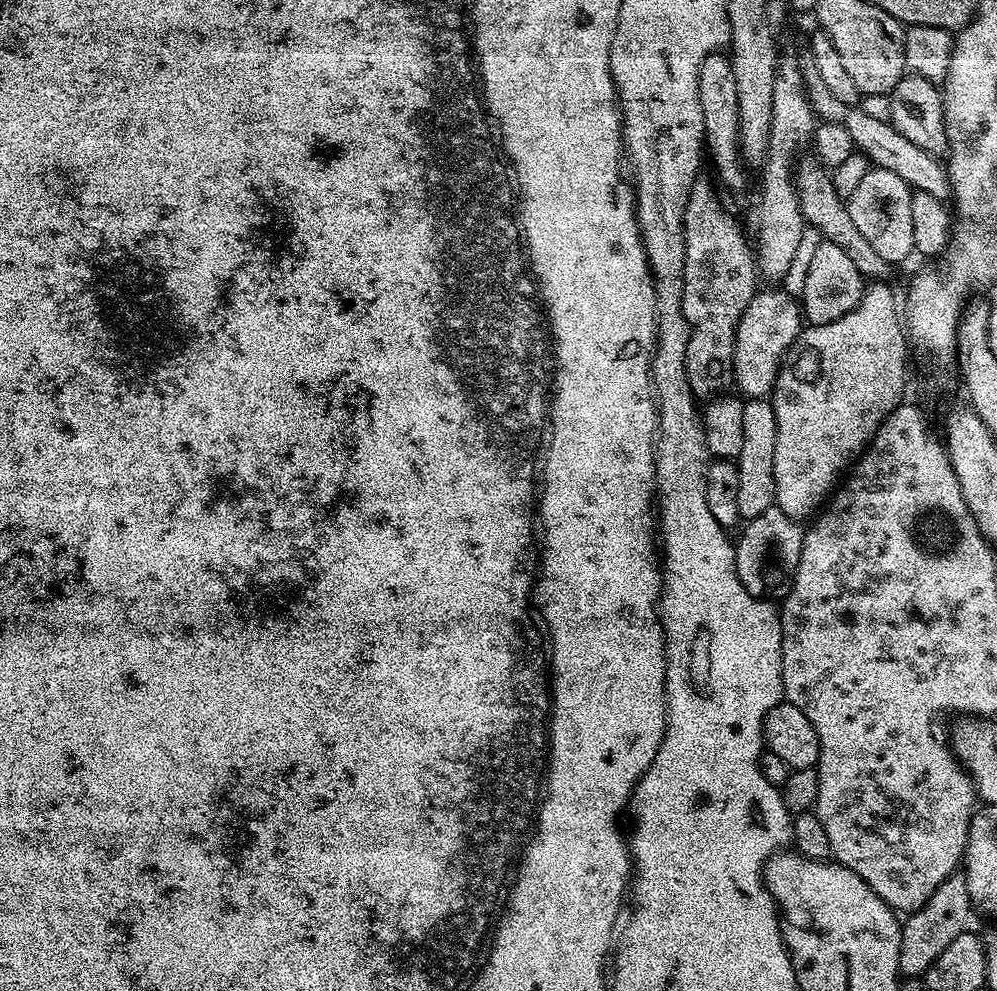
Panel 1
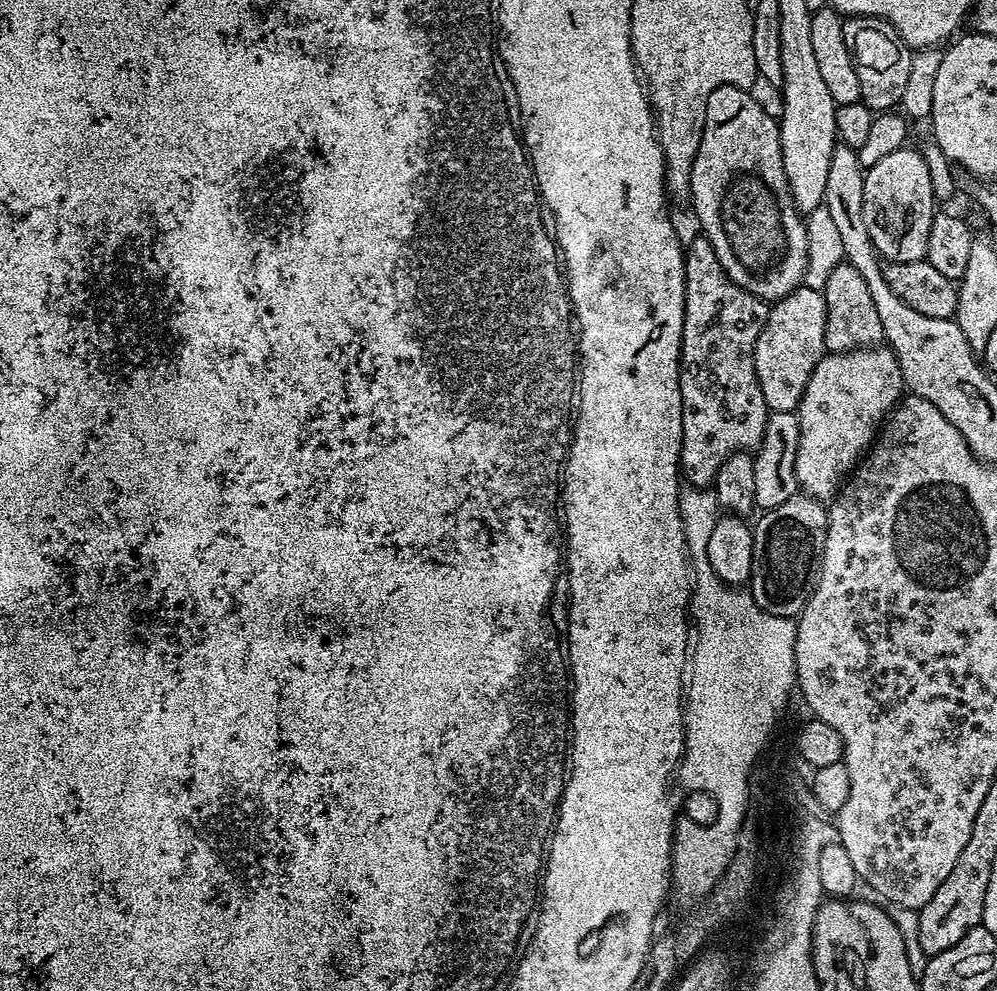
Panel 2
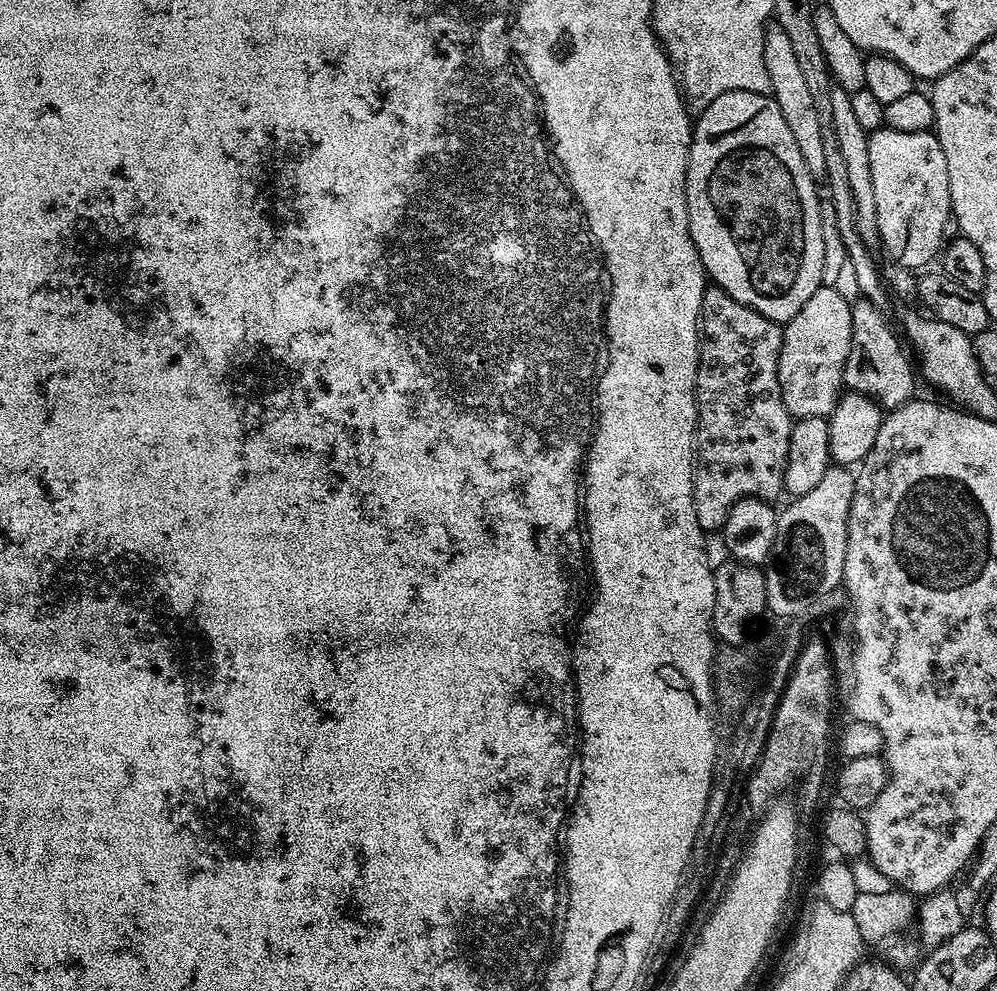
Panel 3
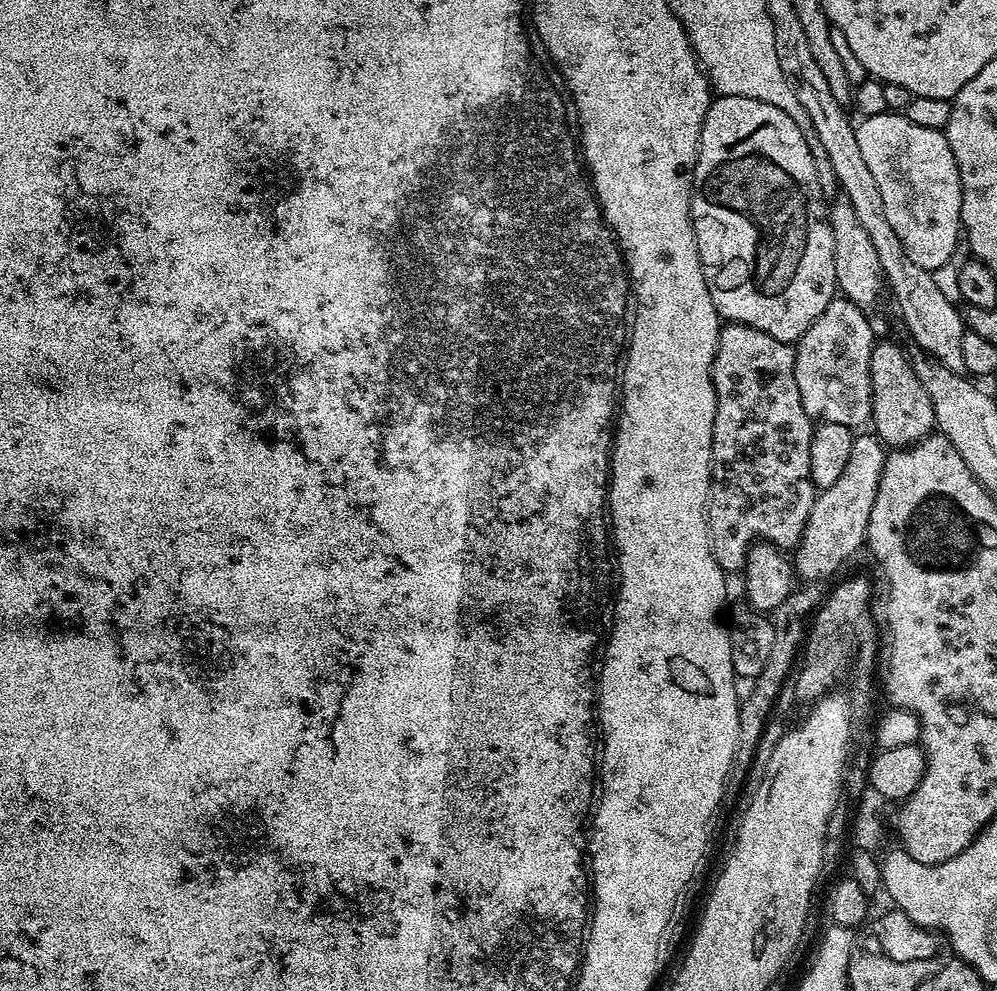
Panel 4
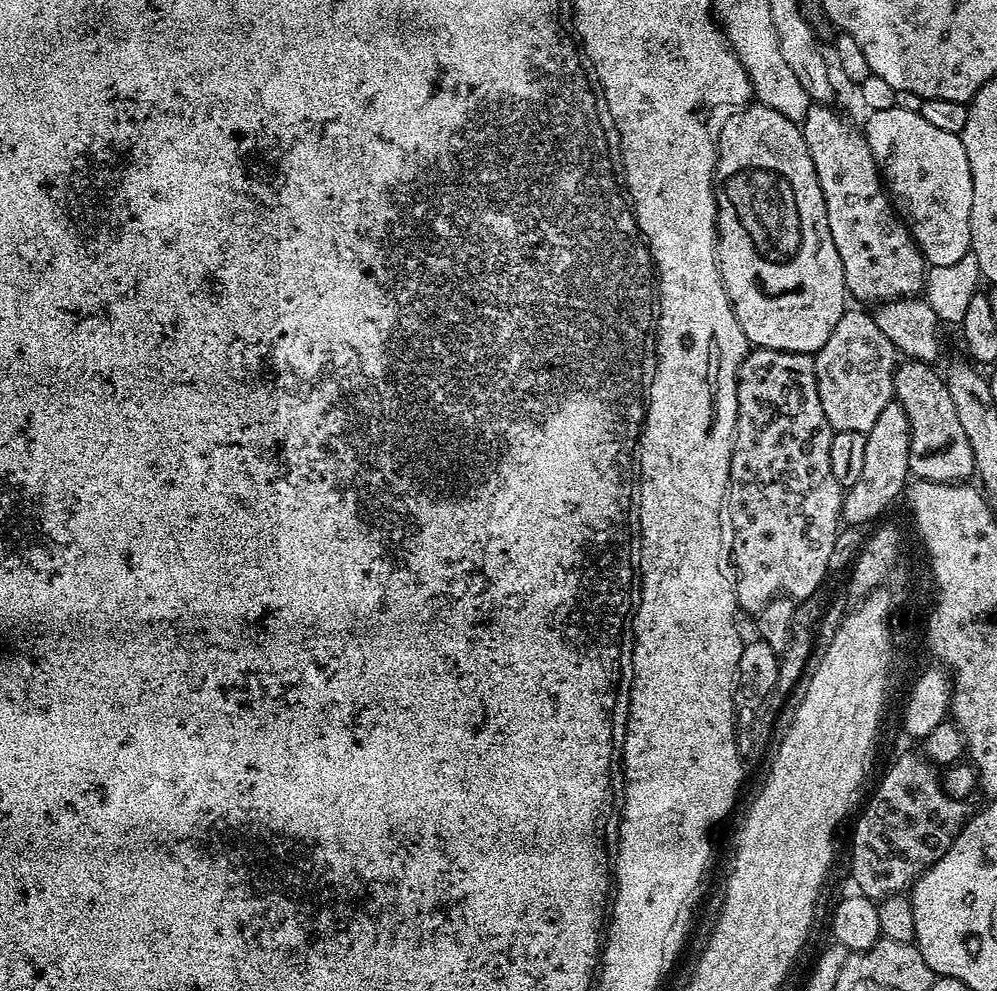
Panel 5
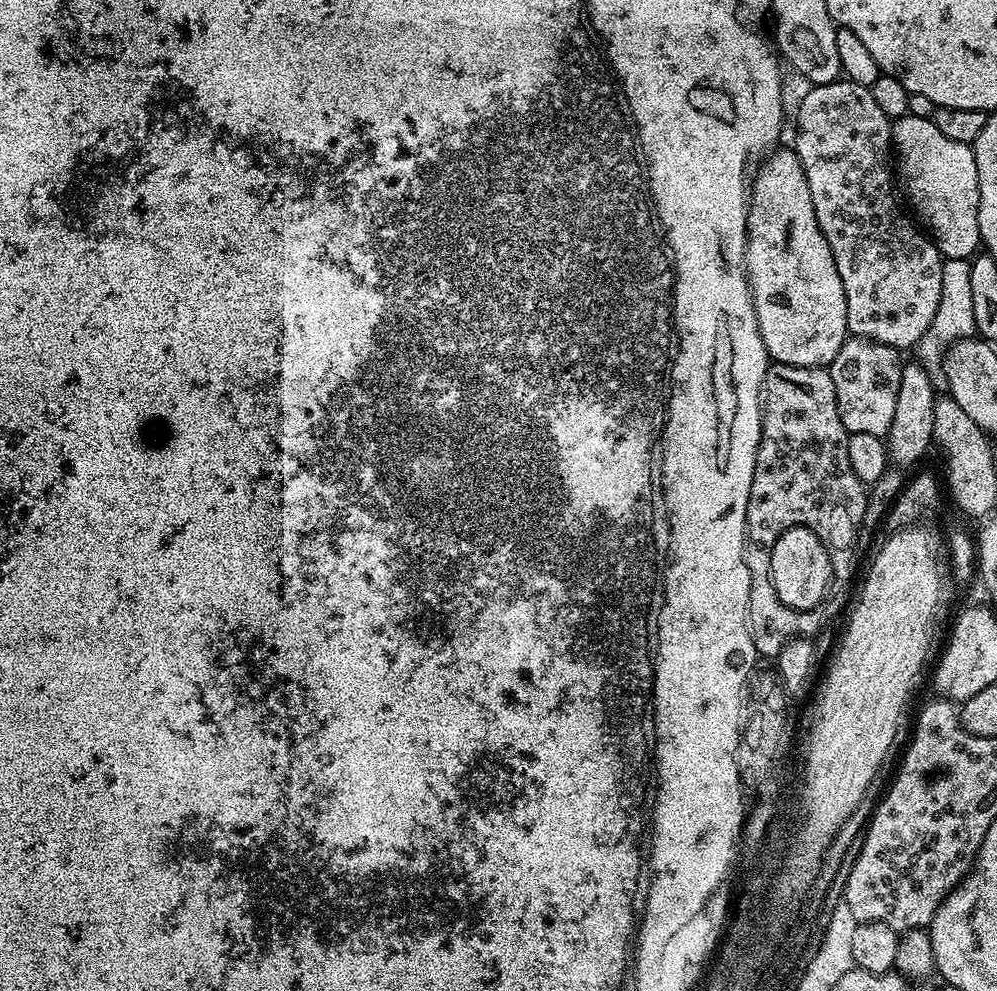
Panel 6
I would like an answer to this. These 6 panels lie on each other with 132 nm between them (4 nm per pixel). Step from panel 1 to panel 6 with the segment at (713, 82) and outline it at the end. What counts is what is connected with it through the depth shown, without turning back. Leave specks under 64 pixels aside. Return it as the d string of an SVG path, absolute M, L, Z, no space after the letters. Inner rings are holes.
M791 147L783 148L773 151L763 161L765 164L756 172L756 181L750 184L744 268L752 289L758 330L769 357L777 364L828 368L850 335L846 318L846 290L842 290L838 266L834 266L834 254L830 254L830 246L820 233L818 218L814 214L814 198L810 198L810 186L806 186L802 162Z

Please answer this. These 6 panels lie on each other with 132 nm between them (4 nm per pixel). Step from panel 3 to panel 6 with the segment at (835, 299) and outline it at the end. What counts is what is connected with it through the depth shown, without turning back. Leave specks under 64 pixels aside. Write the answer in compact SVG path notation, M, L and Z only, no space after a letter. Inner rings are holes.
M849 335L848 339L844 341L834 362L830 365L830 371L834 382L838 418L842 418L845 432L887 437L890 426L894 422L894 406L898 402L898 382L902 367L900 356L901 353L897 349L886 346L877 340L867 340L861 336Z

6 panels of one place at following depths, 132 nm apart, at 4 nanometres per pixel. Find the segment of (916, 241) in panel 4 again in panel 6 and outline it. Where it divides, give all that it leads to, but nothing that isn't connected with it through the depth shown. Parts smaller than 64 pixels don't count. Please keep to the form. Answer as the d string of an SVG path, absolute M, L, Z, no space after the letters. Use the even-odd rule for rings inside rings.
M906 115L892 125L892 147L907 207L930 233L941 256L945 260L968 260L977 255L981 247L978 230L980 199L978 166L974 162L972 145L946 138L930 118Z

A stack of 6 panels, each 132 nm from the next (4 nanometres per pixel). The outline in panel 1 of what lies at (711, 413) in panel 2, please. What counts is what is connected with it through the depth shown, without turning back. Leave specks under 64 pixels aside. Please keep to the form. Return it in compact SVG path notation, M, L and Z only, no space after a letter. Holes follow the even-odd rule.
M707 174L697 176L684 215L684 241L686 242L684 316L688 319L688 328L692 332L688 343L688 377L692 392L697 398L718 397L727 389L724 388L727 384L733 383L733 368L736 363L736 331L744 311L750 306L750 302L758 291L758 285L756 285L758 260L754 255L754 248L748 245L748 240L744 237L744 228L736 221L735 214L720 201L720 196L716 193L717 185L713 177L709 176Z

